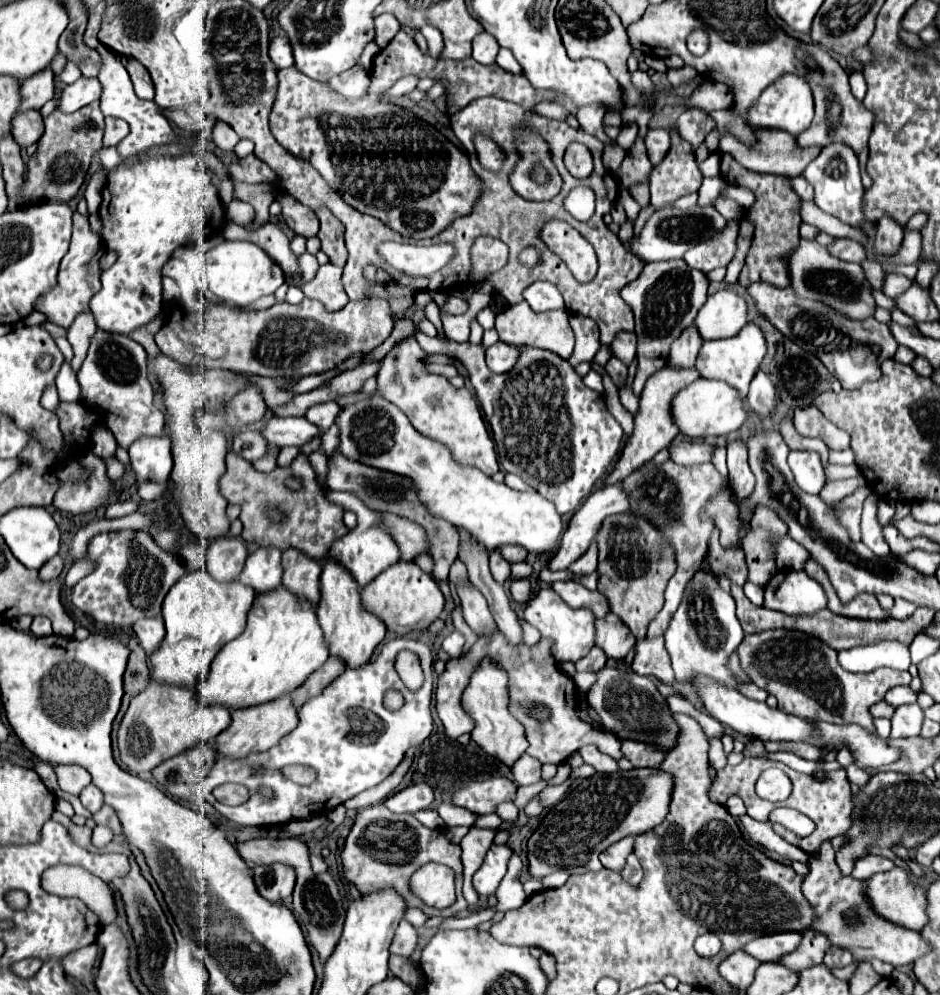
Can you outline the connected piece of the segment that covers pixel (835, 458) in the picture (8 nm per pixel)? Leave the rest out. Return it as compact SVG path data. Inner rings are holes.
M851 450L829 452L829 462L831 462L831 464L855 464L855 456L853 456Z

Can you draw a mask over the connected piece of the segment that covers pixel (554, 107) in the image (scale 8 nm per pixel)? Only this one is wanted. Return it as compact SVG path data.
M545 102L545 104L539 104L535 110L545 118L555 118L555 120L567 120L569 116L569 110L561 102Z

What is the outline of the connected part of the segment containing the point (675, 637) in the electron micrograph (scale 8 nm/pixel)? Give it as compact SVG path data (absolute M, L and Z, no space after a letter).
M697 572L695 578L689 582L683 594L683 602L675 612L675 616L671 618L671 624L665 632L665 646L671 654L677 682L691 686L695 676L703 674L717 680L717 684L725 684L727 688L741 692L751 700L763 702L767 698L765 690L757 688L753 682L737 684L737 680L733 680L733 672L727 668L729 656L737 650L743 636L745 634L735 616L735 600L731 598L731 594L719 590L717 580L713 576L705 572Z

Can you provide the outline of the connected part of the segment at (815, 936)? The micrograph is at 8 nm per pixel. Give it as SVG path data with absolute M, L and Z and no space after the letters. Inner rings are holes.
M805 930L803 932L803 940L801 940L801 946L787 954L783 958L783 964L795 972L801 972L805 968L811 968L815 964L821 964L823 962L823 956L825 952L831 948L833 944L829 942L829 938L823 934L823 932L817 932L817 930Z

